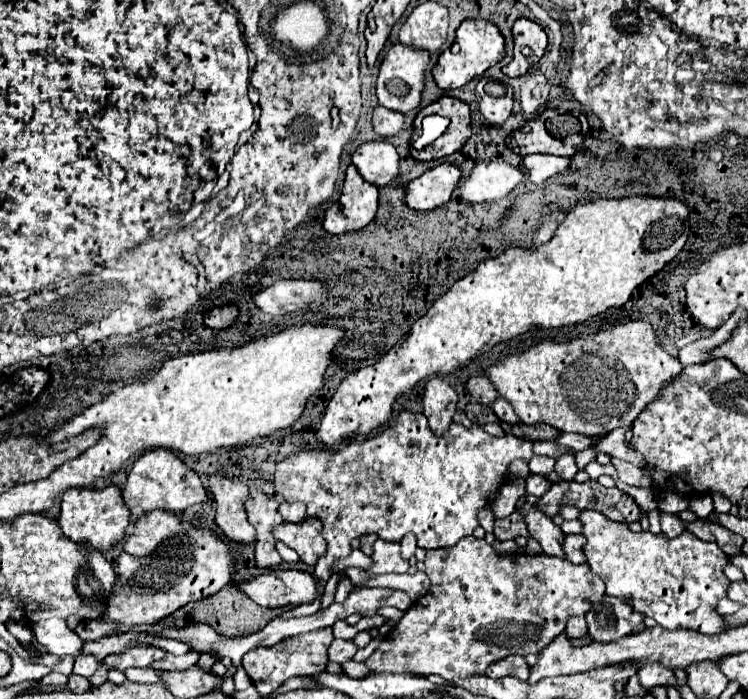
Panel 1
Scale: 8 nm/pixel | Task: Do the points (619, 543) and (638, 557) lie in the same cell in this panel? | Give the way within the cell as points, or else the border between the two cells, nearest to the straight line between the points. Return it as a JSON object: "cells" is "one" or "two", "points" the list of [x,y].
{"cells":"one","points":[[629,552]]}

